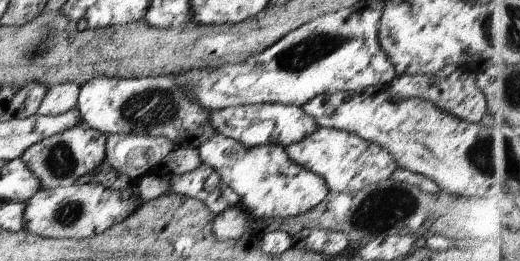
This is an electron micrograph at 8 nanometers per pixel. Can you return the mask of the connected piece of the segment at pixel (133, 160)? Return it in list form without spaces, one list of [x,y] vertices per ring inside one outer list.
[[[108,134],[104,146],[105,163],[134,183],[156,170],[161,159],[173,149],[167,138],[152,134]]]

